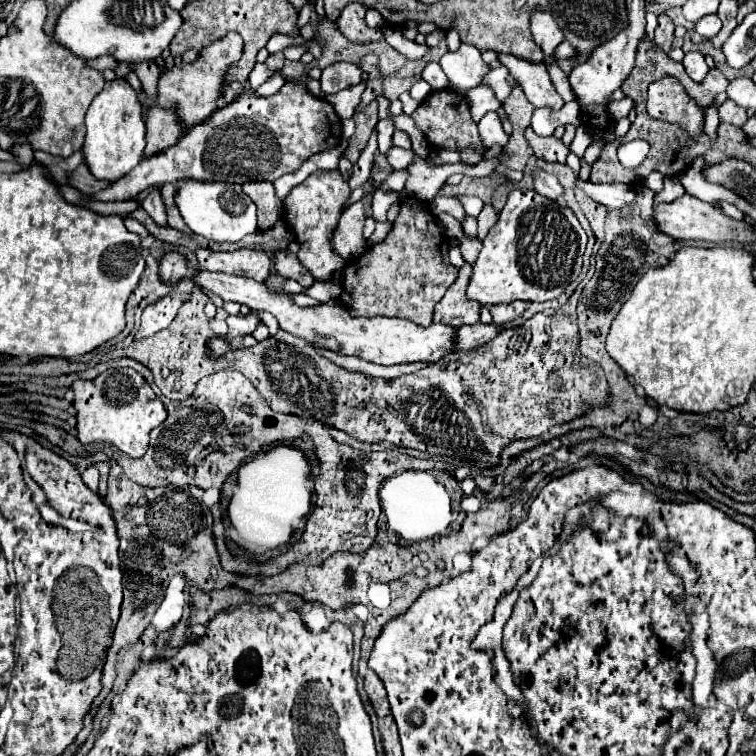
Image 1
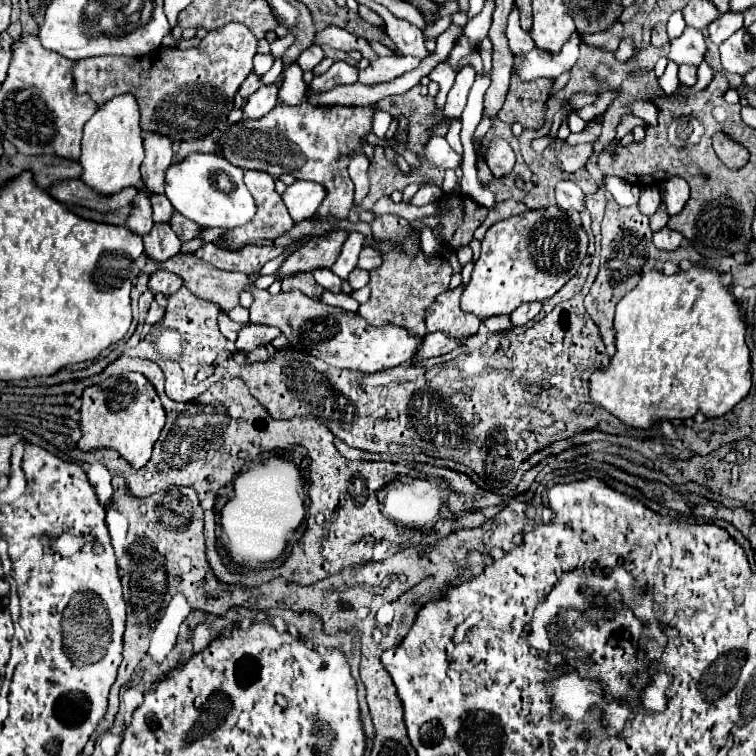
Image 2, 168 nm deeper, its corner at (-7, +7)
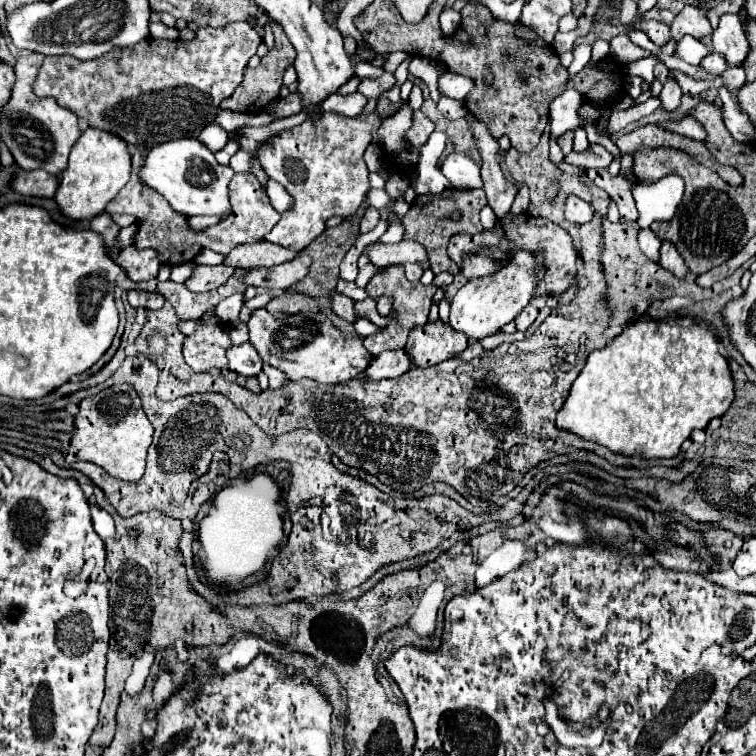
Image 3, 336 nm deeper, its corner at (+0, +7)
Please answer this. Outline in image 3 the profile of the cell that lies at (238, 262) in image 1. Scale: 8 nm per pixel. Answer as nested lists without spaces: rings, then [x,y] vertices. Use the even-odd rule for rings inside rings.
[[[255,242],[255,244],[239,244],[237,248],[233,248],[233,252],[227,254],[225,264],[233,266],[233,268],[257,268],[257,266],[275,266],[281,262],[289,262],[297,256],[297,252],[287,250],[279,244],[271,244],[271,242]]]

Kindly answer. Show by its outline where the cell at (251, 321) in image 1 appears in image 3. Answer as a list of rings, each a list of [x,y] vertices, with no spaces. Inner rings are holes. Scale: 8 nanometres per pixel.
[[[249,342],[241,344],[241,346],[231,346],[227,352],[227,360],[229,360],[229,370],[237,372],[245,378],[259,376],[261,368],[263,368],[261,358],[257,356],[257,352],[253,352],[253,346]]]

